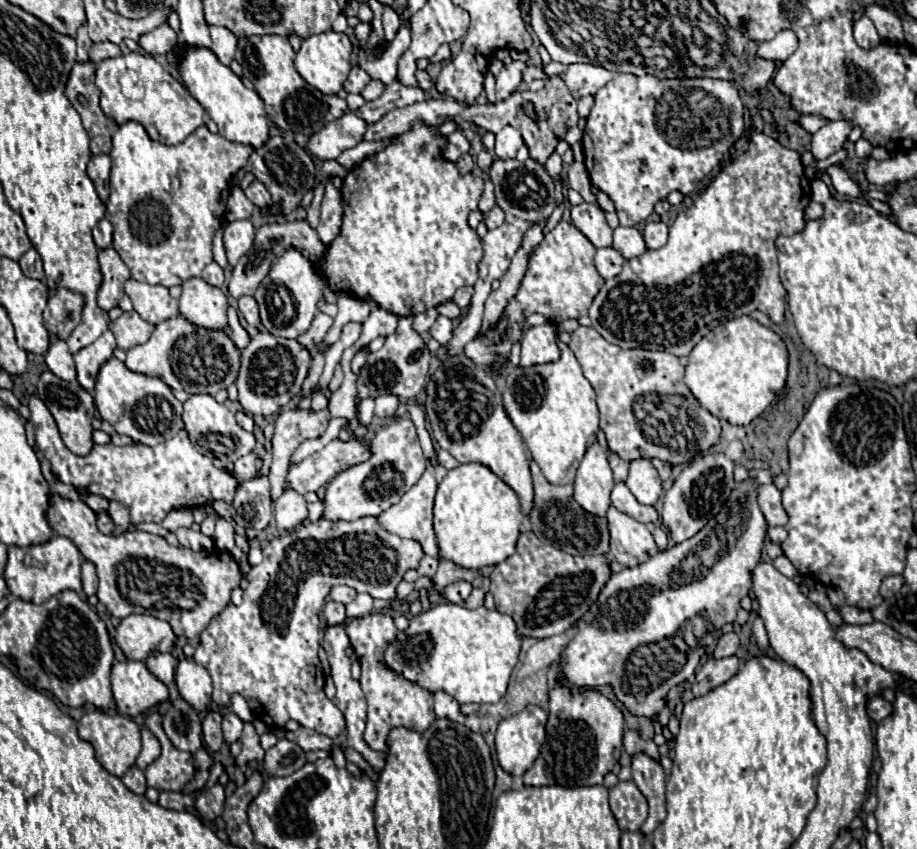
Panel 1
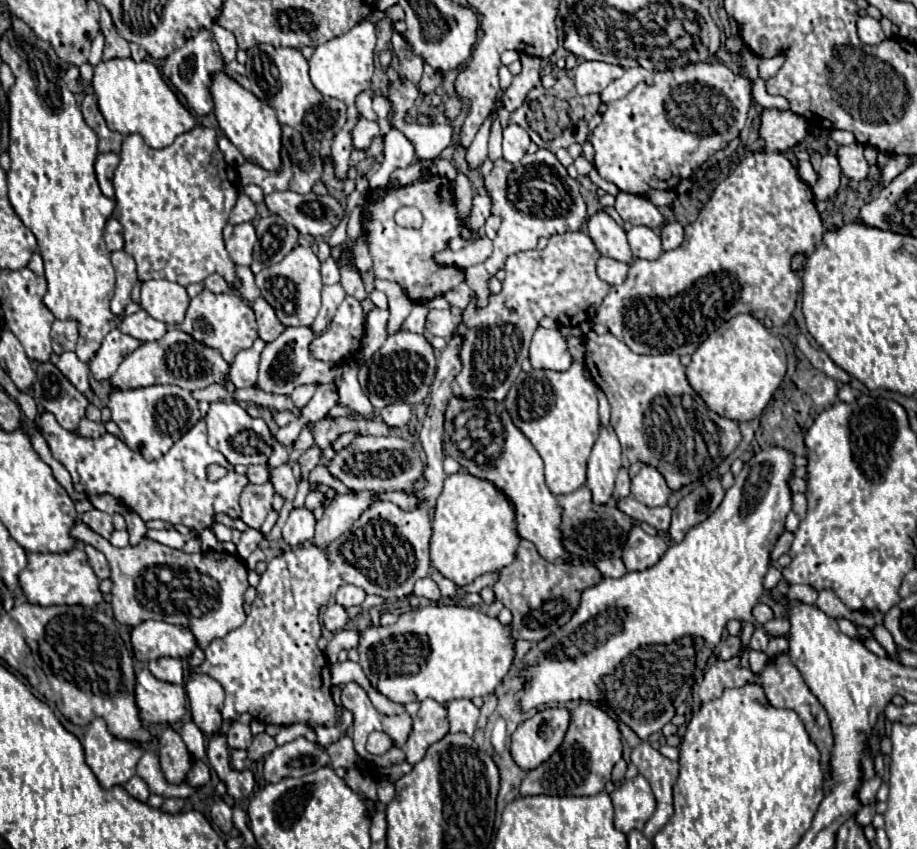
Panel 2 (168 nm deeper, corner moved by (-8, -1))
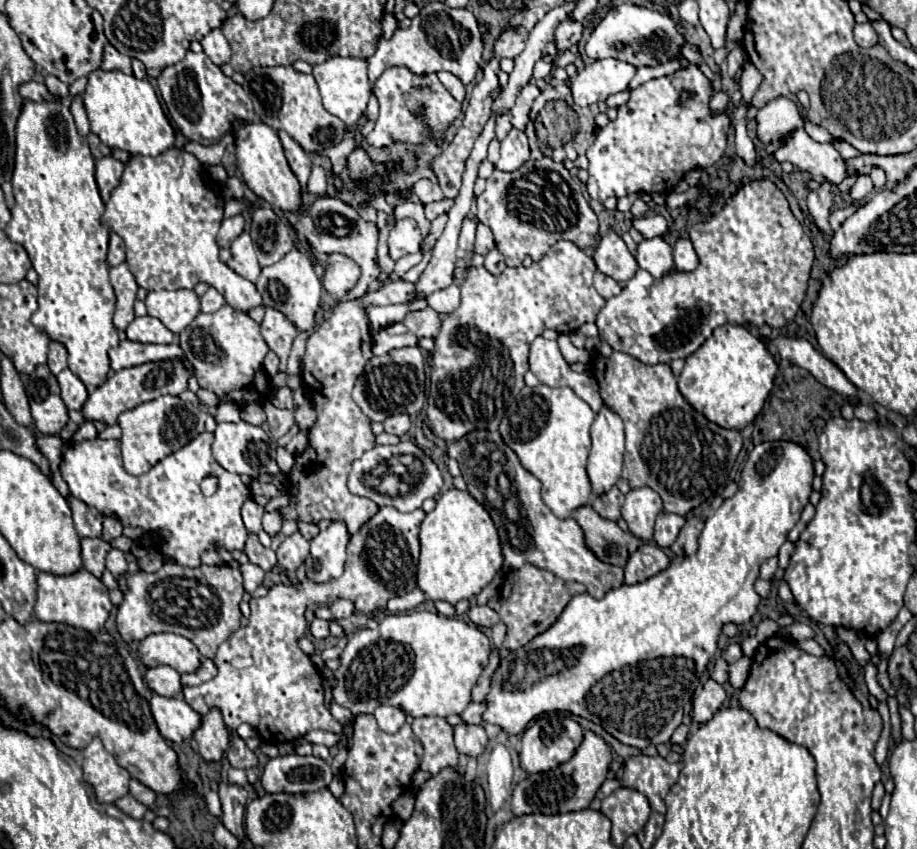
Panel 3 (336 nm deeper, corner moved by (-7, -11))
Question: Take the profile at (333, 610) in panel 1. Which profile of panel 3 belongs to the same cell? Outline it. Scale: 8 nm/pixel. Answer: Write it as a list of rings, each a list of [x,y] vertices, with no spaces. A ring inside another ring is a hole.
[[[315,618],[313,622],[311,622],[311,626],[309,626],[309,630],[311,630],[311,634],[315,636],[315,638],[329,638],[329,622],[327,620],[319,620],[319,618]]]

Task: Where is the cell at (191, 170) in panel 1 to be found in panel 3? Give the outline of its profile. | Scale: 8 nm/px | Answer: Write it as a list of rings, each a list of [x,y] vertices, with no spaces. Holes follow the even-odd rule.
[[[169,148],[167,152],[149,158],[131,154],[131,158],[125,162],[125,170],[121,176],[119,186],[111,192],[109,202],[105,204],[103,222],[115,230],[125,244],[127,250],[127,264],[131,268],[131,274],[135,276],[137,284],[145,290],[179,290],[189,288],[193,290],[199,282],[205,282],[219,290],[227,304],[237,310],[251,310],[261,304],[261,294],[257,292],[255,284],[235,274],[227,264],[219,260],[219,244],[217,244],[217,232],[223,222],[223,206],[219,206],[219,194],[207,184],[203,164],[183,148]]]

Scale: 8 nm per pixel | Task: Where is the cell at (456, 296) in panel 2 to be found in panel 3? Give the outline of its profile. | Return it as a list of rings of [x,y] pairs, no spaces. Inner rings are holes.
[[[451,284],[449,288],[427,296],[427,304],[439,314],[451,314],[455,308],[459,308],[459,300],[461,300],[461,296],[459,296],[457,284]]]

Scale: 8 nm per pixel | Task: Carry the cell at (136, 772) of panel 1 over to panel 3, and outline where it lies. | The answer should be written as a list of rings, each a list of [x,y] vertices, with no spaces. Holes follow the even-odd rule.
[[[131,794],[119,798],[119,800],[115,802],[115,806],[117,806],[119,810],[123,810],[125,814],[129,814],[131,818],[143,818],[143,814],[145,814],[145,810],[147,810],[147,806],[141,804],[139,800],[135,800]]]

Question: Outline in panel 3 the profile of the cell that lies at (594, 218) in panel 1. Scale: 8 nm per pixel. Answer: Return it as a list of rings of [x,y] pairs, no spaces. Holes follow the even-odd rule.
[[[609,232],[599,240],[593,260],[603,274],[615,278],[619,284],[625,284],[639,268],[633,254],[615,232]]]

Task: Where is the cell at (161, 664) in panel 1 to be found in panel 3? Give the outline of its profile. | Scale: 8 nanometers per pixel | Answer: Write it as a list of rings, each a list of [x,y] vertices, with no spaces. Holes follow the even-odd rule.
[[[171,666],[149,668],[145,674],[145,682],[159,696],[177,696],[183,690],[179,674]]]

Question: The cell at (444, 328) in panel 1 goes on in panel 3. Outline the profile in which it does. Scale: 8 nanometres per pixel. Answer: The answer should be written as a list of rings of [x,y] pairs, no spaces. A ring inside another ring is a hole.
[[[421,310],[421,312],[411,312],[405,316],[403,324],[417,336],[417,338],[435,338],[439,334],[439,324],[441,316],[433,310]]]

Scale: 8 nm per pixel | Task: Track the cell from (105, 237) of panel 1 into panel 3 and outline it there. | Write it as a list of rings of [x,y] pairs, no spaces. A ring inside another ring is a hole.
[[[111,232],[109,236],[109,247],[107,254],[107,262],[111,266],[115,264],[121,264],[125,260],[125,246],[123,246],[123,240],[115,232]]]

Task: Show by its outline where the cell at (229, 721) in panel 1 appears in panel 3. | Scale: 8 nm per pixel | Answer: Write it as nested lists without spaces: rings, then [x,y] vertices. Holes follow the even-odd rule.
[[[237,734],[231,736],[231,742],[229,742],[229,750],[227,750],[227,760],[231,762],[233,768],[253,768],[257,766],[257,756],[247,748],[245,740],[239,738]]]

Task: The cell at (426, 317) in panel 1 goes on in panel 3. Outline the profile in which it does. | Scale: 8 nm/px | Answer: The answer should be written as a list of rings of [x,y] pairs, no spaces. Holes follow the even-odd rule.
[[[391,324],[373,338],[373,354],[385,356],[393,348],[417,346],[417,336],[405,324]]]

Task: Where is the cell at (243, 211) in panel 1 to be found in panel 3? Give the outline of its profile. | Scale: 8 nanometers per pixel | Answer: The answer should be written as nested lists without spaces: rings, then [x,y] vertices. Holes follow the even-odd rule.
[[[233,216],[233,218],[223,220],[221,230],[219,230],[219,234],[217,234],[219,246],[229,248],[231,242],[233,242],[243,230],[245,230],[245,218],[243,218],[243,216]]]

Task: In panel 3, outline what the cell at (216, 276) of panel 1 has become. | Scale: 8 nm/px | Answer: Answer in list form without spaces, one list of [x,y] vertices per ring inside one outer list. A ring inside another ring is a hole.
[[[209,288],[209,290],[201,296],[201,310],[203,310],[203,312],[215,312],[215,310],[219,310],[223,304],[225,304],[225,298],[223,298],[215,288]]]

